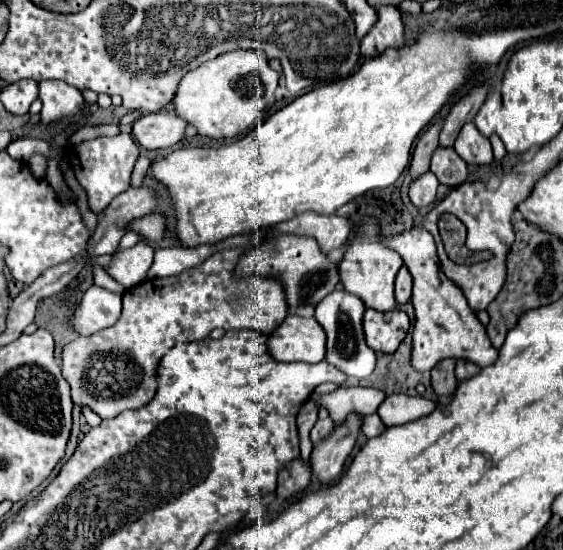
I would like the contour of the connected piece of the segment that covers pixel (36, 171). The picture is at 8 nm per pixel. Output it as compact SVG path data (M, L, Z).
M34 155L34 157L30 157L28 167L30 167L30 171L32 171L32 175L34 175L36 179L42 179L42 175L44 175L46 169L48 169L48 163L46 163L46 159L44 159L42 155Z

